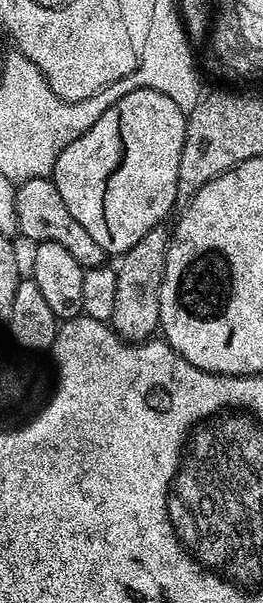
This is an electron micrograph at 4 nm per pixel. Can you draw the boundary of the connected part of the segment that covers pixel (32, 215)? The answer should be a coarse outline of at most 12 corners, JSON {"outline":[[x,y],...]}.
{"outline":[[53,178],[16,187],[18,235],[56,241],[81,267],[108,253],[72,217]]}

